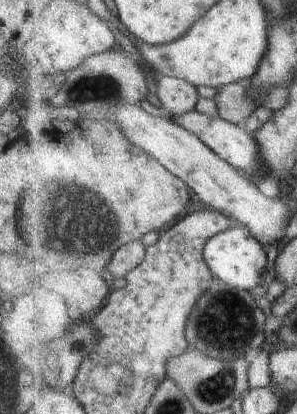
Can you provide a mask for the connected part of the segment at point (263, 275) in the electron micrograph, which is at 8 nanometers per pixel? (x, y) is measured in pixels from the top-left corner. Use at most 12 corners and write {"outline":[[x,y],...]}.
{"outline":[[243,224],[204,250],[212,271],[235,288],[269,278],[269,253]]}

